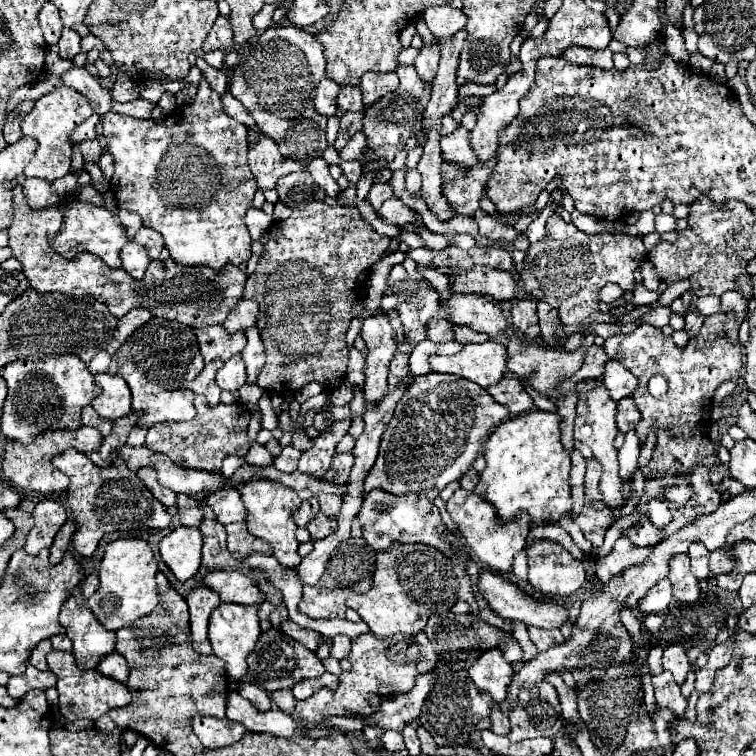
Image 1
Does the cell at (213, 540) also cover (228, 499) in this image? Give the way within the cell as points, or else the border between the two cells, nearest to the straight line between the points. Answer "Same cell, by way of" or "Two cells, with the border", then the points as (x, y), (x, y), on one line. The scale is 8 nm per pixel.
Two cells, with the border (205, 499), (208, 503), (208, 506), (210, 506), (210, 508), (214, 510), (214, 514), (216, 515), (218, 522), (225, 525)

